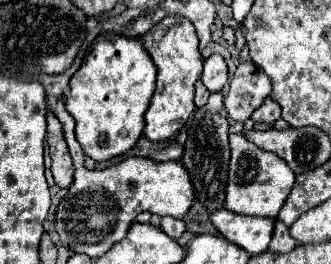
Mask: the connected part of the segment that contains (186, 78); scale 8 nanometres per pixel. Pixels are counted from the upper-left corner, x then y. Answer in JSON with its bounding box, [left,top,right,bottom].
[143,16,203,142]

